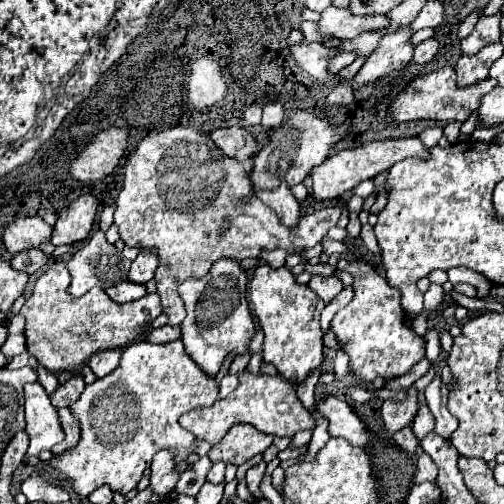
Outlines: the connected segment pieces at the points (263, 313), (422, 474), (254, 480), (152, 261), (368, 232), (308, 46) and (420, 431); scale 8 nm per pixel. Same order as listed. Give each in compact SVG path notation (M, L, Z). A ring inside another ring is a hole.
M258 265L250 281L250 305L264 329L262 353L264 361L272 363L286 381L292 385L302 385L312 371L324 363L324 345L320 329L320 311L324 301L308 289L308 285L298 285L294 275L286 269L272 269L270 265Z
M422 453L420 459L418 459L418 469L416 469L414 481L416 481L416 483L434 481L434 479L436 479L436 473L438 473L438 467L434 467L434 461L432 461L426 453Z
M266 461L254 465L254 467L248 469L248 473L246 473L246 483L248 483L248 489L252 491L254 499L264 497L264 493L260 491L260 481L262 481L262 477L264 477L264 471L266 471Z
M152 251L150 253L140 253L130 267L128 279L132 283L142 283L144 285L154 277L154 271L156 271L156 255Z
M366 223L366 225L362 225L362 241L364 241L364 245L374 253L374 255L378 255L380 253L380 247L378 247L378 243L376 243L376 237L374 237L374 229L372 229L372 225L370 223Z
M300 41L298 45L290 45L290 55L294 57L296 65L306 71L308 75L322 79L322 81L330 81L332 75L326 73L326 65L330 63L328 55L328 47L320 45L320 43L308 43L308 41Z
M422 405L414 417L414 423L412 423L412 431L418 439L422 439L424 435L428 435L430 431L434 429L434 415L430 413L428 405Z

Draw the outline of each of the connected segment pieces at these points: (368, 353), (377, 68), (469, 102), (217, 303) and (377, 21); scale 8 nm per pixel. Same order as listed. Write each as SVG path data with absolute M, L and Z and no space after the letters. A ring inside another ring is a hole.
M338 259L336 269L354 277L352 301L340 309L330 327L338 337L340 349L350 357L350 369L362 381L374 381L376 377L398 377L412 369L414 363L424 359L424 339L414 333L402 313L400 295L386 283L386 279L374 271L365 261Z
M410 29L398 31L394 35L386 35L386 39L382 39L382 43L378 45L378 51L374 51L370 59L366 59L366 63L362 65L358 75L352 79L352 83L362 85L368 81L376 81L380 77L386 77L390 71L402 69L406 63L410 63L416 47L410 41L412 35L414 31Z
M446 65L440 67L424 77L414 79L404 91L400 91L392 101L390 101L390 111L394 121L418 121L418 119L432 119L432 121L466 121L476 109L478 109L478 99L492 91L496 87L494 79L484 79L480 83L468 85L468 87L456 87L456 75L454 67Z
M218 259L210 271L202 277L190 277L180 287L178 293L186 305L186 317L182 321L182 341L186 345L188 355L210 375L216 377L218 369L224 363L228 353L244 353L254 335L254 321L250 315L250 307L246 301L246 285L248 275L242 269L240 261L234 259Z
M330 5L322 13L322 17L316 25L322 35L336 37L336 39L354 39L364 31L378 31L378 29L386 27L386 17L374 15L374 19L358 19L358 17L350 15L348 9L338 9L338 7Z

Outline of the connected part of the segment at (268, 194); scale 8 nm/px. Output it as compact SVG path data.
M280 185L274 191L262 191L262 189L254 189L254 195L264 199L268 207L272 207L272 211L282 219L282 223L286 223L288 227L294 227L294 223L298 223L300 217L300 205L294 199L294 195L290 193L288 185Z

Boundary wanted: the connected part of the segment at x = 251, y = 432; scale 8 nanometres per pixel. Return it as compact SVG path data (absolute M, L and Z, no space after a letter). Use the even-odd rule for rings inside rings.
M234 425L226 433L226 437L210 449L208 457L212 463L224 461L224 463L242 465L254 455L264 453L272 445L272 439L274 439L272 435L260 433L252 425Z

